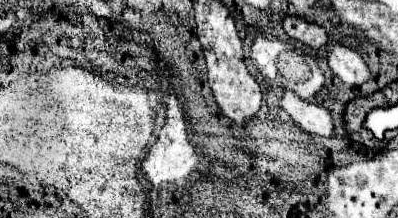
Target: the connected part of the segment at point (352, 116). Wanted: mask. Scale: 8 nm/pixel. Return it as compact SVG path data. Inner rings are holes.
M355 98L351 102L347 102L345 112L343 112L343 124L347 130L347 136L355 142L365 144L367 148L373 148L375 152L381 150L381 146L373 146L377 142L377 138L373 136L371 130L365 128L365 116L371 110L371 98Z

